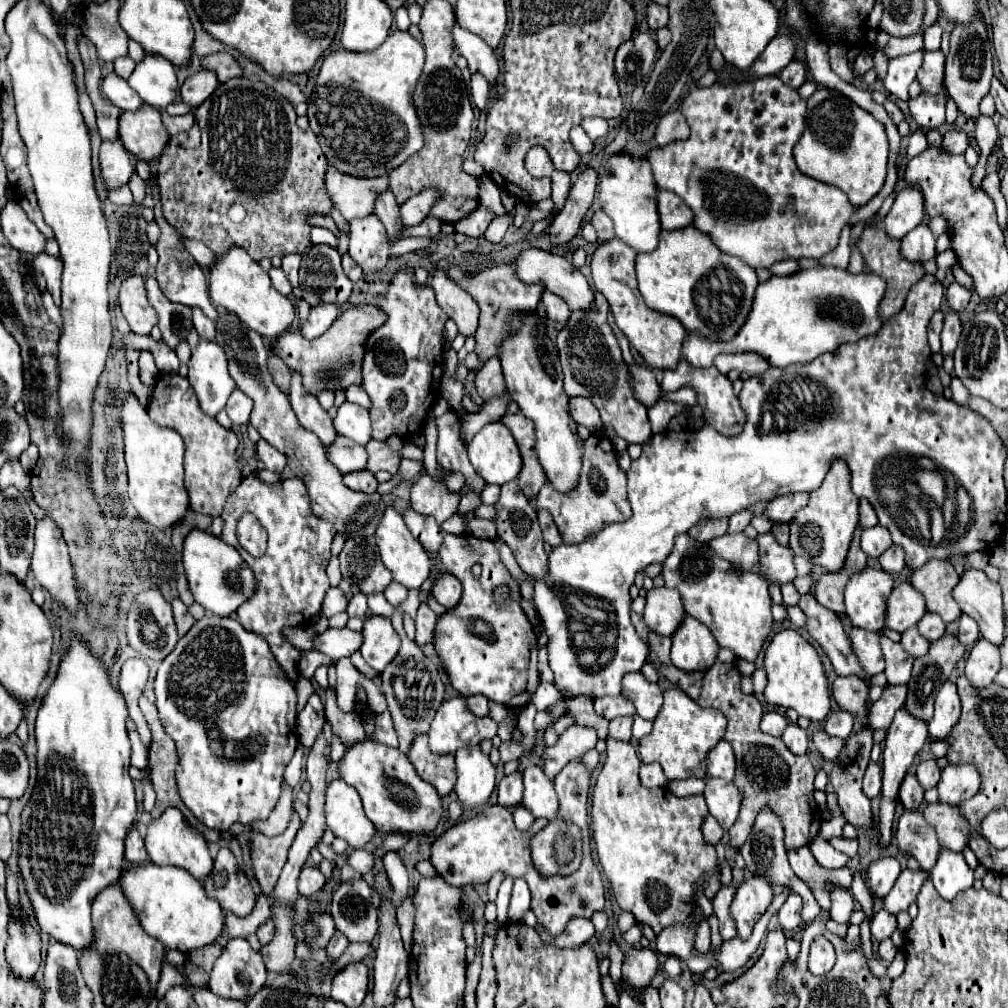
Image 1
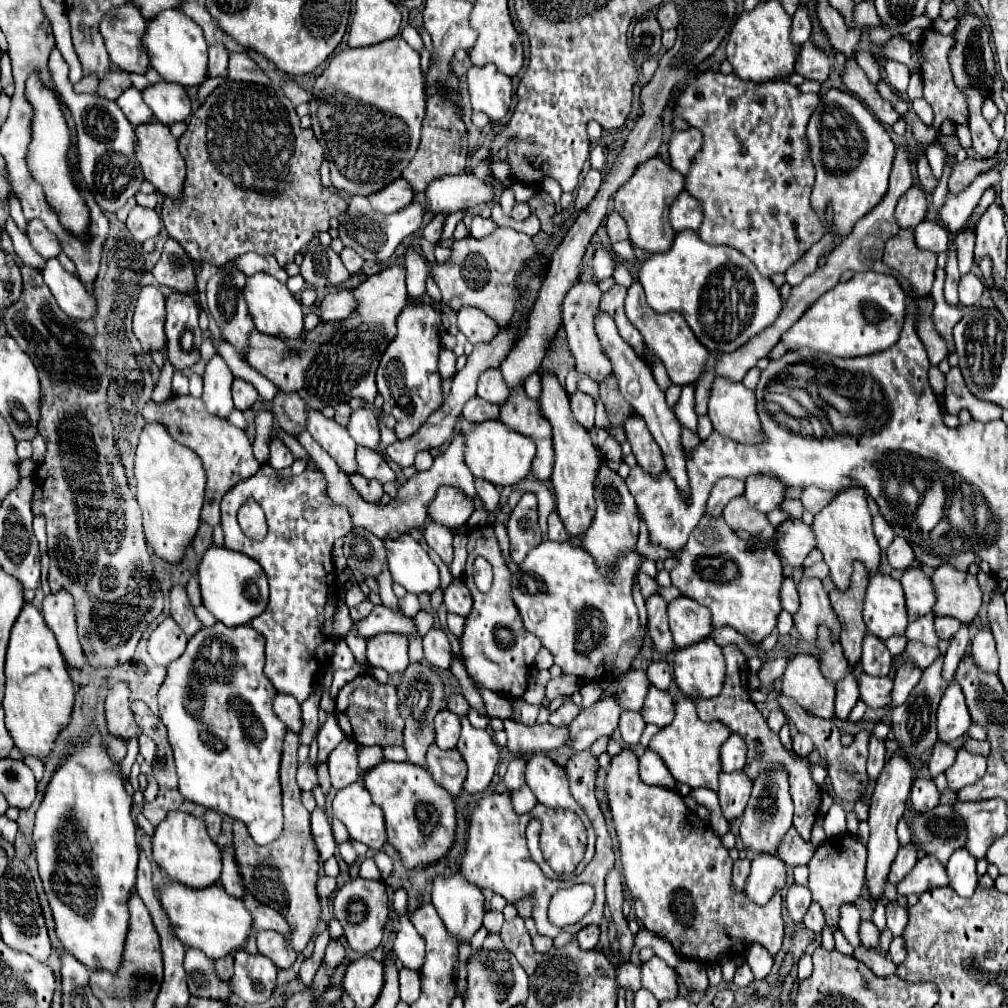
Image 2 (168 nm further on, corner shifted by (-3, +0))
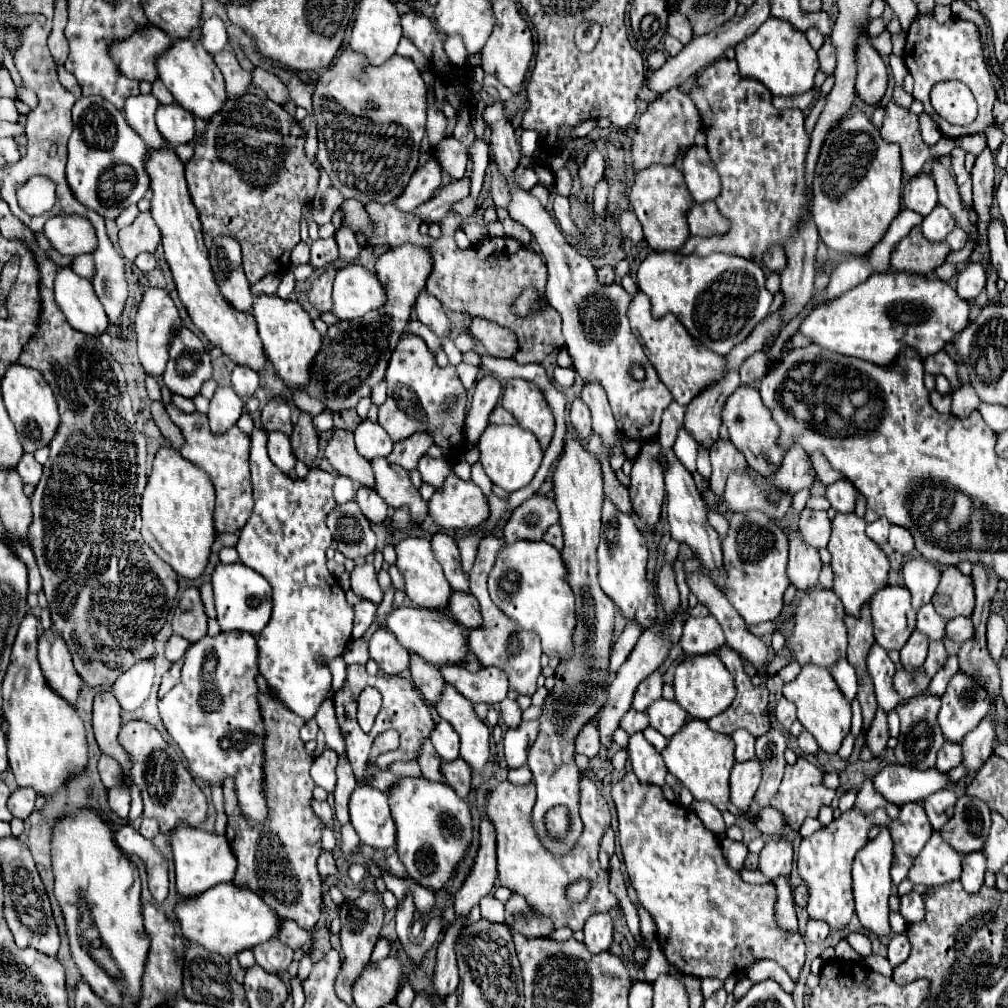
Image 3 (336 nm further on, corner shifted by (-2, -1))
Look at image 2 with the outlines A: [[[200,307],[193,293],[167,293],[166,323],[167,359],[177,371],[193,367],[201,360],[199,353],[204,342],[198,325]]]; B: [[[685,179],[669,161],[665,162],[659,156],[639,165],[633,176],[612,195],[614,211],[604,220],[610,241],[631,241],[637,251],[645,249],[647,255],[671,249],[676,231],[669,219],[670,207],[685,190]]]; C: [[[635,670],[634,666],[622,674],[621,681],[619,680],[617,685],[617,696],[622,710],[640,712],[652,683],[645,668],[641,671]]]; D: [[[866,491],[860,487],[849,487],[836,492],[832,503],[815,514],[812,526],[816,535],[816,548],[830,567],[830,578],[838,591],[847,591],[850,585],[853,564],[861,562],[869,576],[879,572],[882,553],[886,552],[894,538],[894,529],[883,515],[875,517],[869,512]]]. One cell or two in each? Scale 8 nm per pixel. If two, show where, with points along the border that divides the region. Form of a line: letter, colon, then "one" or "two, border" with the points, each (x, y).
A: one
B: two, border (613, 211), (618, 212), (624, 219), (628, 231), (628, 240)
C: one
D: two, border (872, 517), (871, 526), (873, 534), (882, 552)

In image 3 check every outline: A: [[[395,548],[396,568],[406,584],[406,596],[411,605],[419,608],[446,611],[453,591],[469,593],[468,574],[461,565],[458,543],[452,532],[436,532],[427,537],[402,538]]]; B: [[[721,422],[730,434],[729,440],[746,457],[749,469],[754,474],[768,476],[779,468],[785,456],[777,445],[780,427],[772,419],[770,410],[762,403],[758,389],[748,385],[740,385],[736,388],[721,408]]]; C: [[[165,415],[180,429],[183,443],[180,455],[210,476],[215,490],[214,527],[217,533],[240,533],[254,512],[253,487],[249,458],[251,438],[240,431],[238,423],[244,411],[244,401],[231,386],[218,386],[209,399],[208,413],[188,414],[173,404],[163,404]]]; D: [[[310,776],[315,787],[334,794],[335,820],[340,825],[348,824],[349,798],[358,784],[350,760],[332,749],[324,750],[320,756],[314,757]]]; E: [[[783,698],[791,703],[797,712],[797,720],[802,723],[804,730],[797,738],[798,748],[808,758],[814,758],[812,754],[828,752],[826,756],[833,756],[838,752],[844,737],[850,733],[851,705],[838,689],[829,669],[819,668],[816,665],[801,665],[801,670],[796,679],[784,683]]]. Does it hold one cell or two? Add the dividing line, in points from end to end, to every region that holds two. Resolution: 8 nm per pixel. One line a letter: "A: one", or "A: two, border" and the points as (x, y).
A: two, border (429, 538), (431, 551), (442, 568), (449, 586), (453, 590)
B: one
C: two, border (207, 413), (208, 426), (215, 433), (222, 433), (234, 425)
D: two, border (339, 755), (334, 769), (336, 778), (333, 792)
E: two, border (804, 729), (813, 736), (820, 753)

